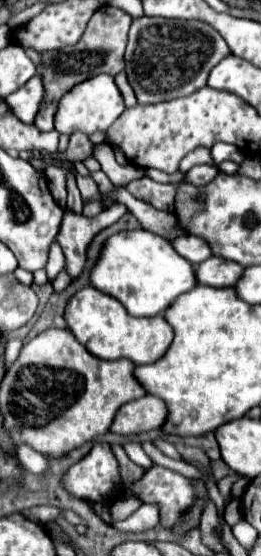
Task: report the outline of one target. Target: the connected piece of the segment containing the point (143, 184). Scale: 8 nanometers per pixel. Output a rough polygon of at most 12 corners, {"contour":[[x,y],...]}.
{"contour":[[149,177],[131,181],[127,191],[159,211],[171,211],[173,185]]}

